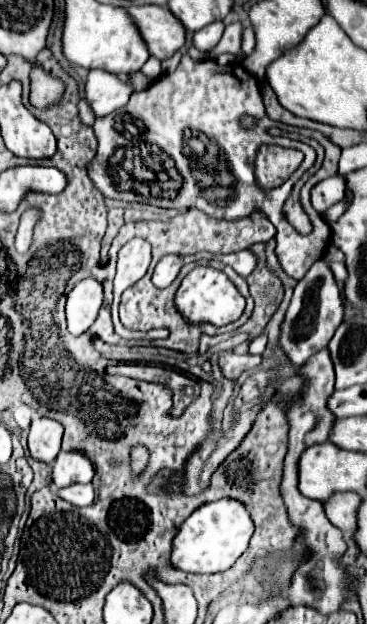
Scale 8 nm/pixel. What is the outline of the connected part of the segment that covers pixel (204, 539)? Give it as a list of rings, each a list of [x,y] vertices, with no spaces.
[[[221,499],[221,501],[207,503],[197,511],[193,511],[181,525],[179,533],[175,535],[171,563],[177,569],[189,573],[225,571],[247,551],[251,535],[253,535],[253,521],[241,501]]]

